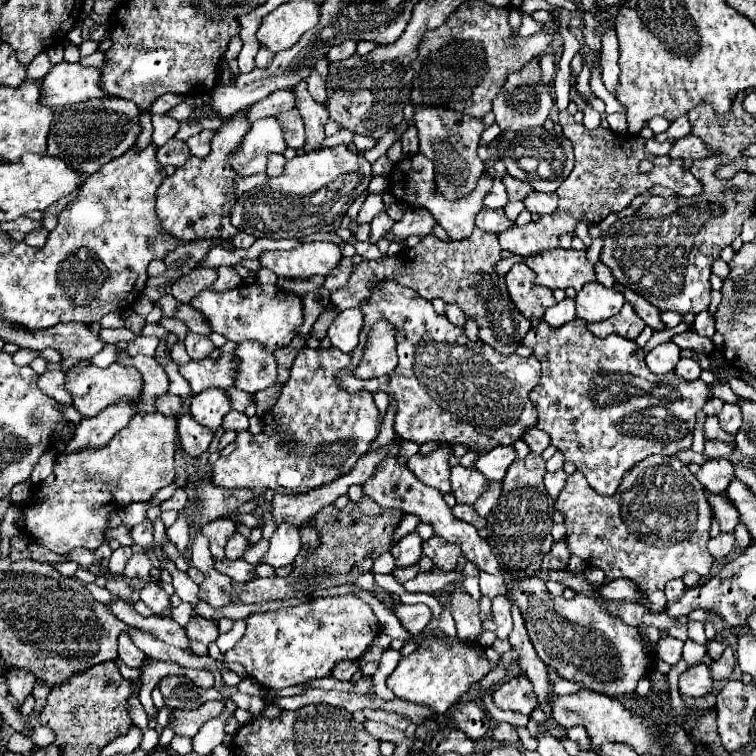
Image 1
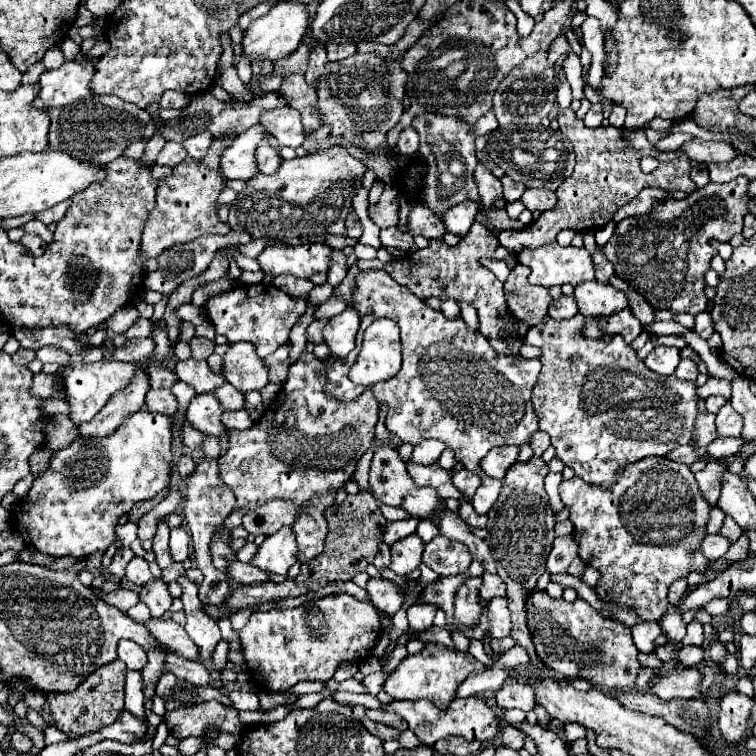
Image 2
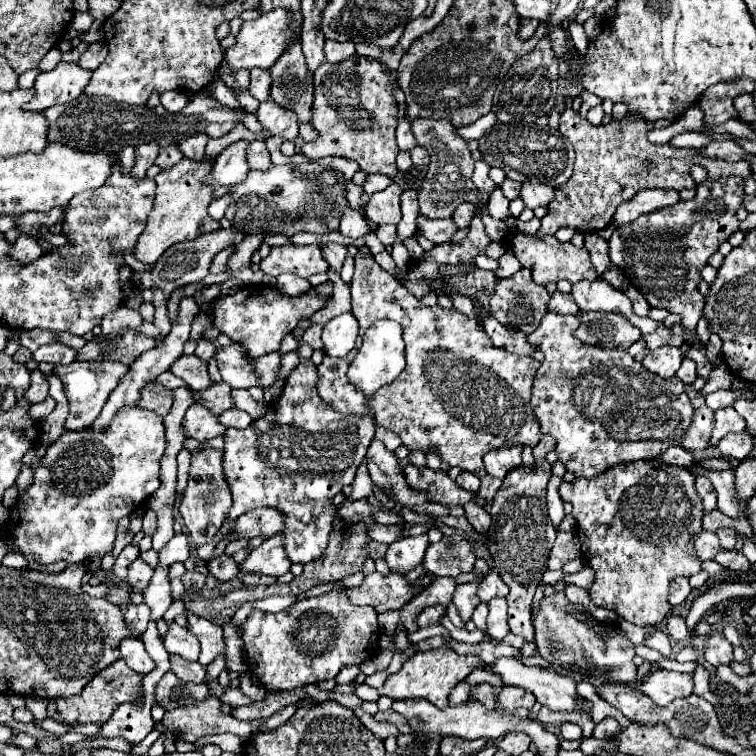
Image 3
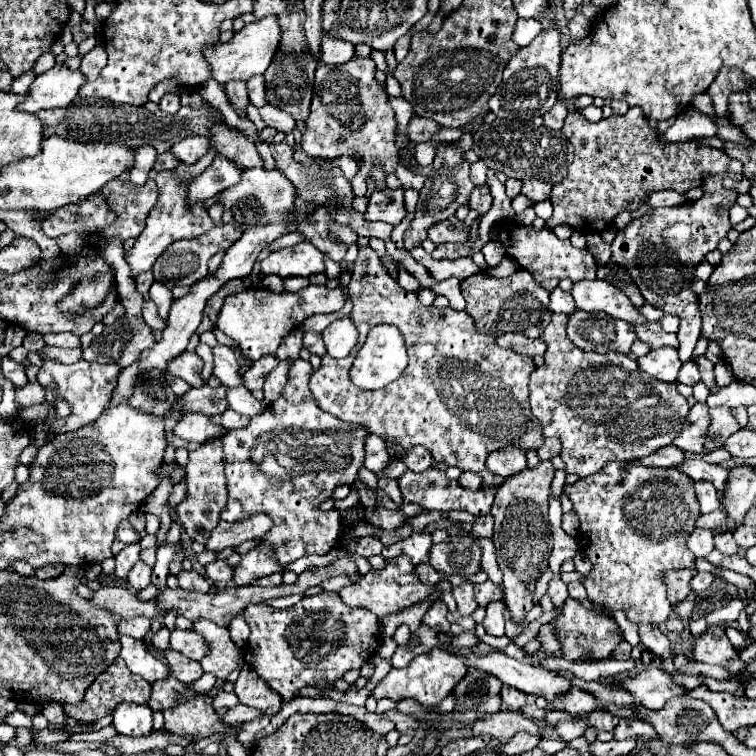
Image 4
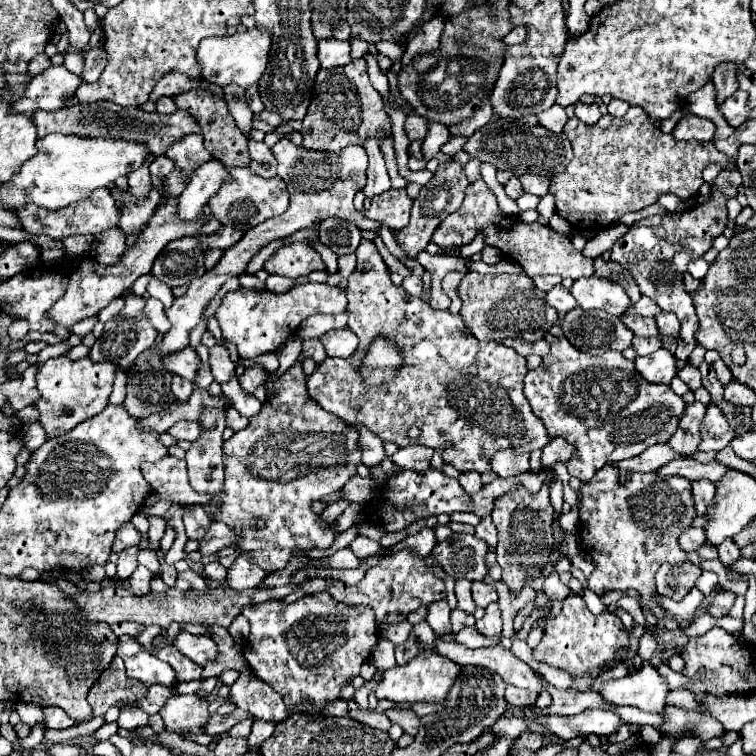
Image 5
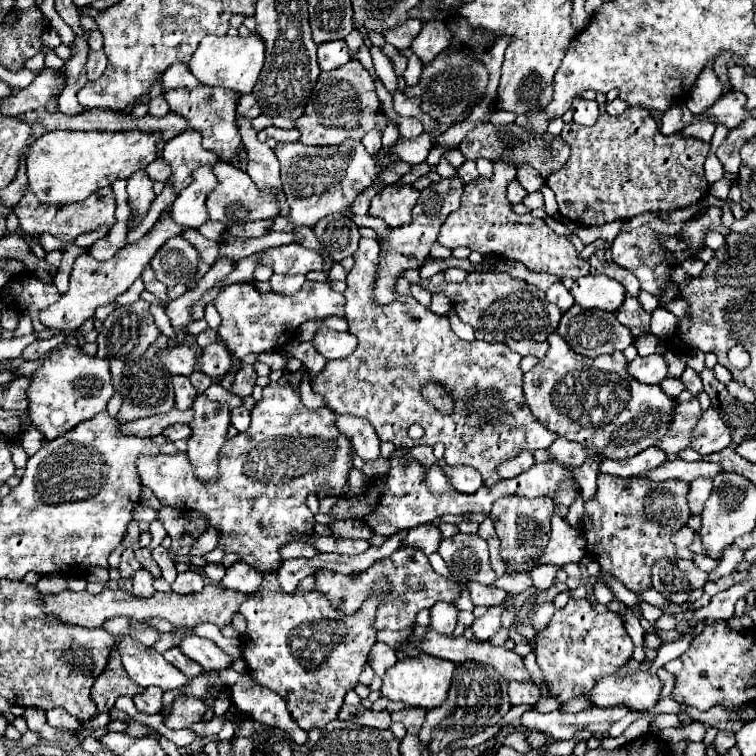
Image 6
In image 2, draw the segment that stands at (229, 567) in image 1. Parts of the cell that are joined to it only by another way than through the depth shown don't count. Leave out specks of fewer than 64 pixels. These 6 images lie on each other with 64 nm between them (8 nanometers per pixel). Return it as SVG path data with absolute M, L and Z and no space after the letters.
M234 562L228 570L230 578L238 584L256 584L256 582L268 582L270 576L258 568L254 568L252 564L244 564L244 562Z

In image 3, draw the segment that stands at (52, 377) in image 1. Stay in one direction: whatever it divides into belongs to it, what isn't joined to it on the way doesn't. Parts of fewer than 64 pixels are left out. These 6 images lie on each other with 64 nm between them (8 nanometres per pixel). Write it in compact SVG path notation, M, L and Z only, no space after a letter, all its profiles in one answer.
M39 369L32 370L30 378L31 384L26 392L26 400L35 404L48 396L48 380L44 378L44 374Z

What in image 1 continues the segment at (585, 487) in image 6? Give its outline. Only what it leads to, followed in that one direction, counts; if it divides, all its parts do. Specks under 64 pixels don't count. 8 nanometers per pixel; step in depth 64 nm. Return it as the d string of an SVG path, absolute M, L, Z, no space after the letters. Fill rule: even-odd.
M574 318L556 330L542 320L538 326L530 328L522 344L534 348L534 356L542 364L540 382L530 392L530 400L538 410L536 426L550 436L552 444L564 454L564 460L572 462L576 470L586 476L588 484L602 496L612 496L624 472L628 472L628 468L646 456L672 456L692 446L696 412L706 404L710 396L710 384L704 384L702 380L686 382L676 374L672 374L672 378L666 382L666 376L656 376L648 370L644 352L640 346L636 346L636 342L624 340L616 334L596 338L588 332L586 322L580 318ZM654 392L662 392L662 396L656 398Z

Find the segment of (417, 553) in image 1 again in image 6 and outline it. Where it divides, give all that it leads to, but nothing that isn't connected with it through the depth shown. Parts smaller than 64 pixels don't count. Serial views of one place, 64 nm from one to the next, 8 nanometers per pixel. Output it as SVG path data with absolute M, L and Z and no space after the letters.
M422 524L420 528L412 528L404 538L404 546L408 544L412 548L420 548L426 556L436 552L440 542L442 542L442 534L440 534L438 526L434 526L434 524Z

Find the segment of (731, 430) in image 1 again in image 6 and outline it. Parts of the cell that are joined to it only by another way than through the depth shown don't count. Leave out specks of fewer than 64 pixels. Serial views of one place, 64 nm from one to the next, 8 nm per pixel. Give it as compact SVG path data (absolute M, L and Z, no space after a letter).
M708 408L702 418L698 420L696 428L692 430L692 448L702 456L720 452L730 446L730 428L722 422L714 408Z

